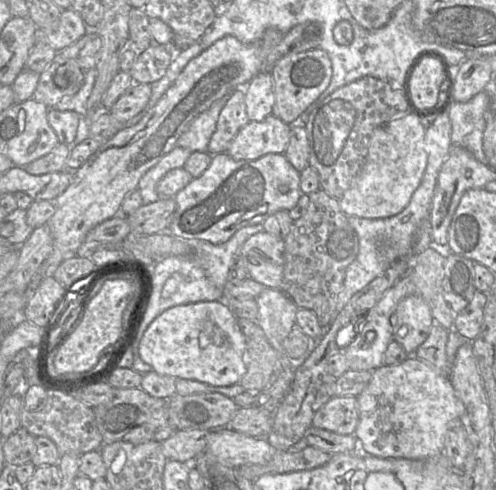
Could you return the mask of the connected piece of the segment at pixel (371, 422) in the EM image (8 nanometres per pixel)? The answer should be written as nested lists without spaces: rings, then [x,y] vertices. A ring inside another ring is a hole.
[[[415,355],[409,356],[400,364],[386,365],[378,367],[372,371],[372,377],[367,387],[357,396],[358,409],[359,409],[359,423],[356,427],[354,435],[358,440],[358,450],[365,454],[370,454],[382,458],[407,458],[407,459],[420,459],[428,458],[444,452],[444,440],[447,431],[448,423],[455,419],[460,418],[465,412],[465,407],[459,397],[456,395],[450,377],[445,374],[440,374],[431,365],[419,359]]]

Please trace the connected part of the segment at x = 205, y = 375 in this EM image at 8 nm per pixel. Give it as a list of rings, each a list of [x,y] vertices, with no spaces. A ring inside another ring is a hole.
[[[226,301],[196,302],[166,309],[140,340],[140,358],[159,375],[196,380],[212,386],[239,383],[246,373],[243,353],[247,338]]]

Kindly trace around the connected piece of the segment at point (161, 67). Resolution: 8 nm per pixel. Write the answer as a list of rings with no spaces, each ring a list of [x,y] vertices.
[[[151,45],[143,52],[138,52],[134,65],[129,71],[133,79],[133,83],[151,84],[161,79],[166,73],[175,52],[171,46]]]

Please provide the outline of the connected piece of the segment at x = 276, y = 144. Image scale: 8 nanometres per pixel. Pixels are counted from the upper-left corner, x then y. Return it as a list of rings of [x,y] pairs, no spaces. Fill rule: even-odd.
[[[273,116],[262,121],[250,121],[244,125],[232,140],[226,153],[235,161],[252,161],[267,154],[284,154],[290,138],[290,125]]]

